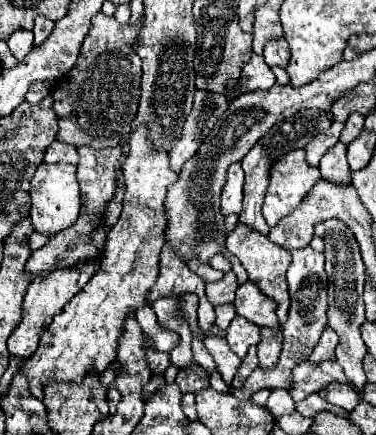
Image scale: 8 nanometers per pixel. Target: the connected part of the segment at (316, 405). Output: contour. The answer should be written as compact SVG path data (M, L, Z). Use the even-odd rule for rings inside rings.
M318 393L309 395L305 400L295 404L295 410L306 417L314 417L321 411L330 411L340 417L348 418L348 413L340 407L336 407L321 398Z

